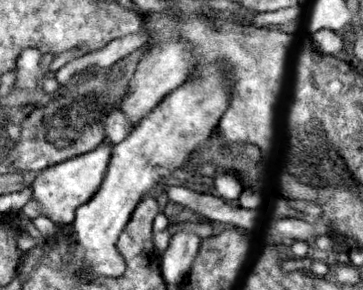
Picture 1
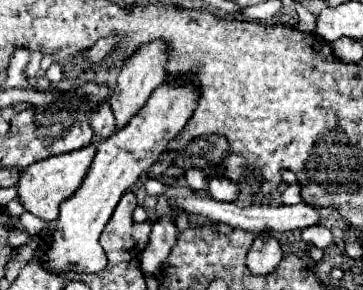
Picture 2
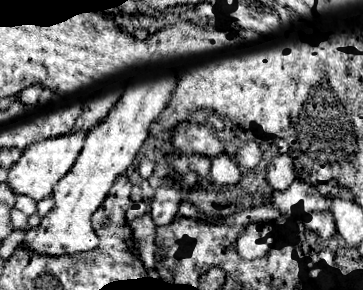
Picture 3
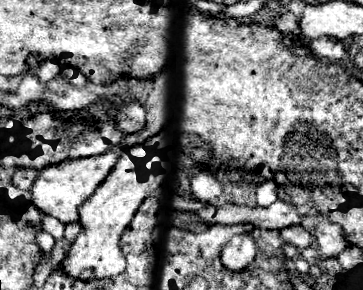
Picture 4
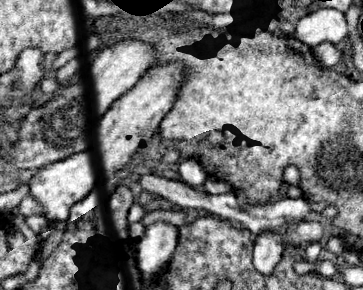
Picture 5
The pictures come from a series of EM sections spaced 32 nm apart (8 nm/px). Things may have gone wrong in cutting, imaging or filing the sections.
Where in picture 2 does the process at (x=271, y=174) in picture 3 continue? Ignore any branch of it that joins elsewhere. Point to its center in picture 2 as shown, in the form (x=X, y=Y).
(x=292, y=193)

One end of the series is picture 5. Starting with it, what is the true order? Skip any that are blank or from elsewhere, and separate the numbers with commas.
5, 1, 2, 4, 3

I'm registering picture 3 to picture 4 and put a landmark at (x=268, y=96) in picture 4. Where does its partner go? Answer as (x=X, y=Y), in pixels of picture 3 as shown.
(x=284, y=65)

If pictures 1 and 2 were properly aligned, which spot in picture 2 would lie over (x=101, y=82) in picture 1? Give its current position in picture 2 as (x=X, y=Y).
(x=91, y=79)

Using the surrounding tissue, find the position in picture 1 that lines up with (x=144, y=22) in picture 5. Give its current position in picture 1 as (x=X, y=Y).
(x=188, y=20)

